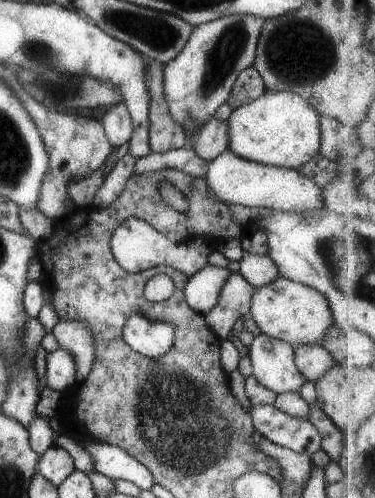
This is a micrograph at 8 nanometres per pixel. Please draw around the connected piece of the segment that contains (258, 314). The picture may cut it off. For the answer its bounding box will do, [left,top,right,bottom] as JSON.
[249,275,334,344]

